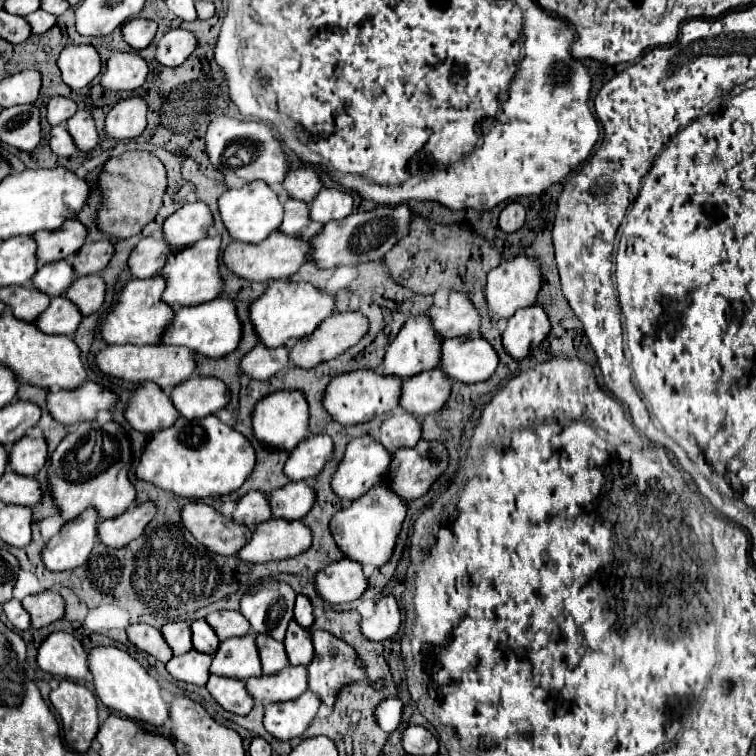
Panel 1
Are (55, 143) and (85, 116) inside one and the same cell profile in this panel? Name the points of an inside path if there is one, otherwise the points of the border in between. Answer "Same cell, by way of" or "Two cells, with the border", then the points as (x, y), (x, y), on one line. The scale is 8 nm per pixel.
Two cells, with the border (66, 123), (67, 130), (69, 131), (69, 134), (72, 136), (74, 143), (77, 145), (77, 148), (80, 150), (80, 154)

